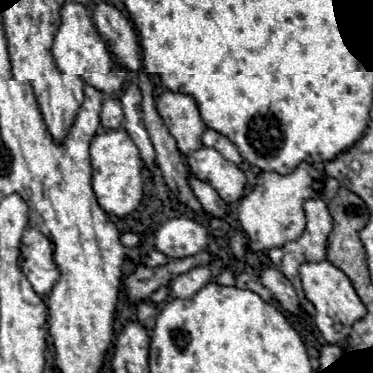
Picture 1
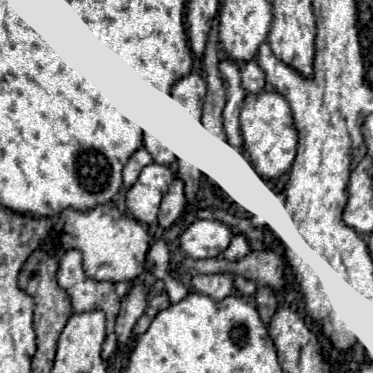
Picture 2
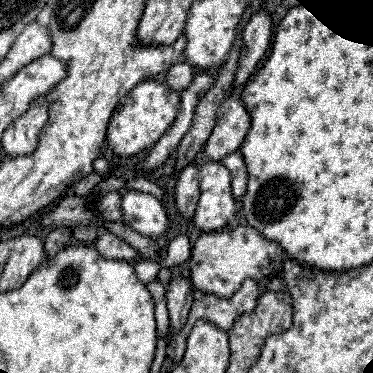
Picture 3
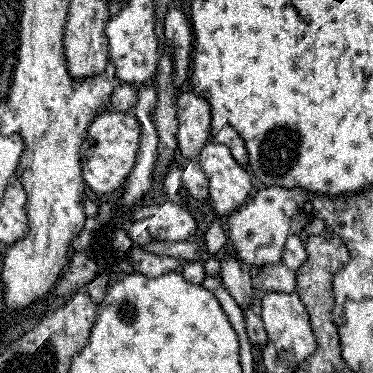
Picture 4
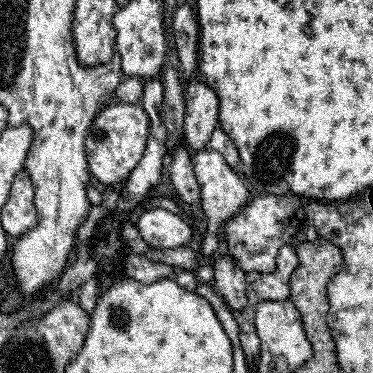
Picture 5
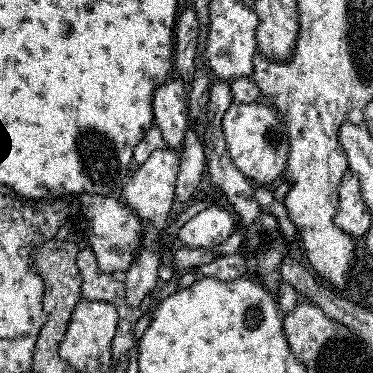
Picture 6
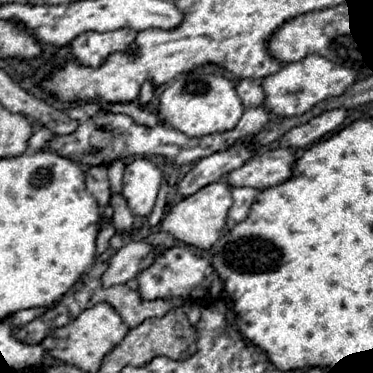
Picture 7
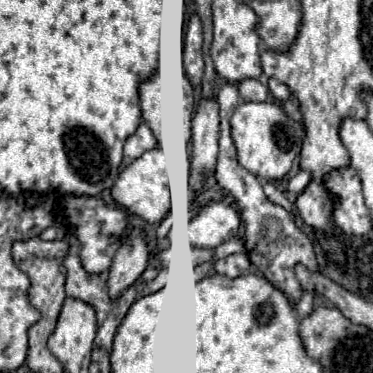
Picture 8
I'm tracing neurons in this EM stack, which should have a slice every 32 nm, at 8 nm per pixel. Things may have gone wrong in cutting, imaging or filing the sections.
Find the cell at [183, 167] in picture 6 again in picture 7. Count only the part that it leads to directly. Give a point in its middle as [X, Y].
[210, 169]

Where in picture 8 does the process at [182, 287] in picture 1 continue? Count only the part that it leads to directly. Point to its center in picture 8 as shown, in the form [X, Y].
[234, 266]

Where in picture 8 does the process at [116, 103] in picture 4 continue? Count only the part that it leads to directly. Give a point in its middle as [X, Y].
[252, 90]

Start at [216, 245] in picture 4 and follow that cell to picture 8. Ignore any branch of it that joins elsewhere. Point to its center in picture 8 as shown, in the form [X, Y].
[146, 187]

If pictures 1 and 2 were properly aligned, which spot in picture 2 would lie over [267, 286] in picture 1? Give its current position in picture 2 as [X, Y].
[140, 316]

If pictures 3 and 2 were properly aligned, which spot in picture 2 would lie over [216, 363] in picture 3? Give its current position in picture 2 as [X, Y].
[66, 347]

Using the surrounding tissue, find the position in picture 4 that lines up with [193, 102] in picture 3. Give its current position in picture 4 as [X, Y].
[148, 116]

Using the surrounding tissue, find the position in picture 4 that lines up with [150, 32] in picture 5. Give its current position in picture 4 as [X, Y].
[143, 40]

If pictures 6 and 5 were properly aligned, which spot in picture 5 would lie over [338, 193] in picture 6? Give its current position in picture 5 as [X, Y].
[34, 193]

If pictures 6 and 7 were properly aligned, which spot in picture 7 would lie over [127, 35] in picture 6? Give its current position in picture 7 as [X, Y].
[349, 178]

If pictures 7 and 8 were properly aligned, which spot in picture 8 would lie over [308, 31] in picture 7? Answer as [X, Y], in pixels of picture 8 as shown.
[284, 12]

